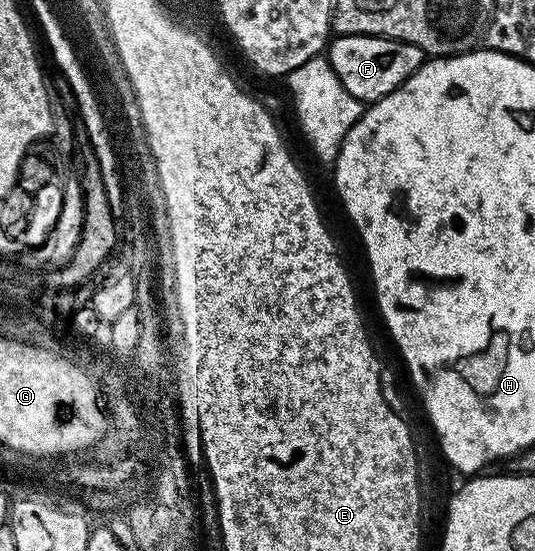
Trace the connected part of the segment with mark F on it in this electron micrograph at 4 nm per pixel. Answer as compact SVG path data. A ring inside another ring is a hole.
M339 35L331 38L326 49L326 56L334 75L358 99L361 103L371 103L390 95L418 67L424 64L426 55L418 47L410 43L395 41L393 37L367 37L366 35L350 35L342 37Z

